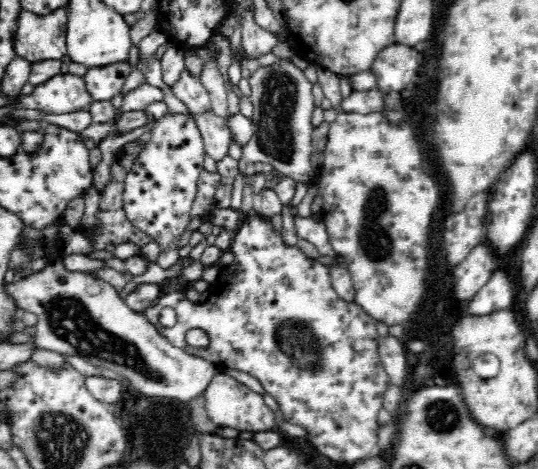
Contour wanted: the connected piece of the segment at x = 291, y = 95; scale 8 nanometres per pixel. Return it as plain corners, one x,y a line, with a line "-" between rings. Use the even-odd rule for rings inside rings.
281,58
269,66
258,66
248,78
250,86
249,99
253,104
252,126
253,135
250,142
243,146
238,161
238,174
233,182
231,205
229,208
239,210
242,202
243,176
246,164
264,162
281,171
286,177
308,182
313,178
315,169
310,165
312,109
312,83
306,79
304,71
290,61

